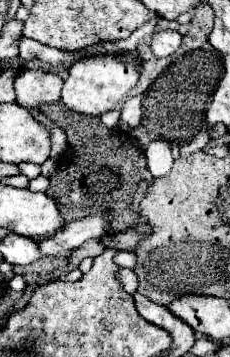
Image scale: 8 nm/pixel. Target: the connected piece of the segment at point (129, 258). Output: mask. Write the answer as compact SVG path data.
M118 251L118 255L114 255L114 263L118 263L118 267L132 269L136 265L136 255L130 251Z

